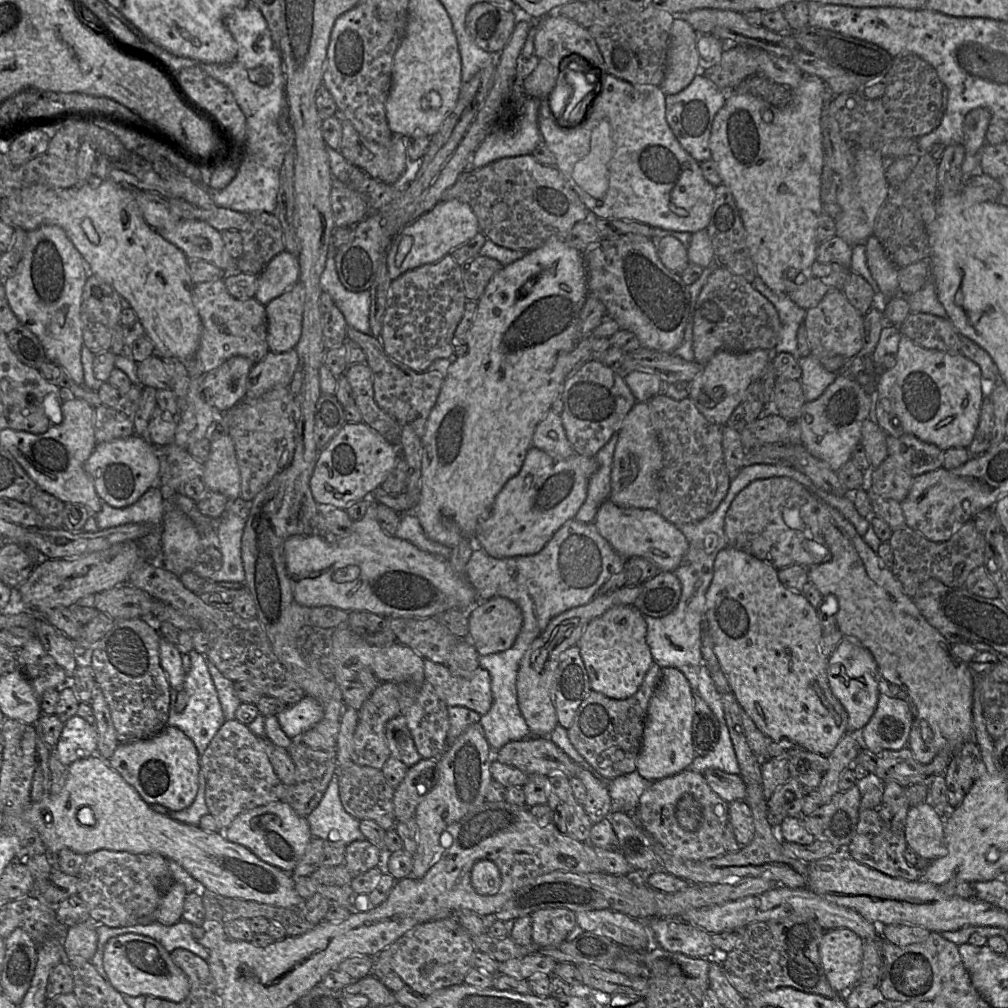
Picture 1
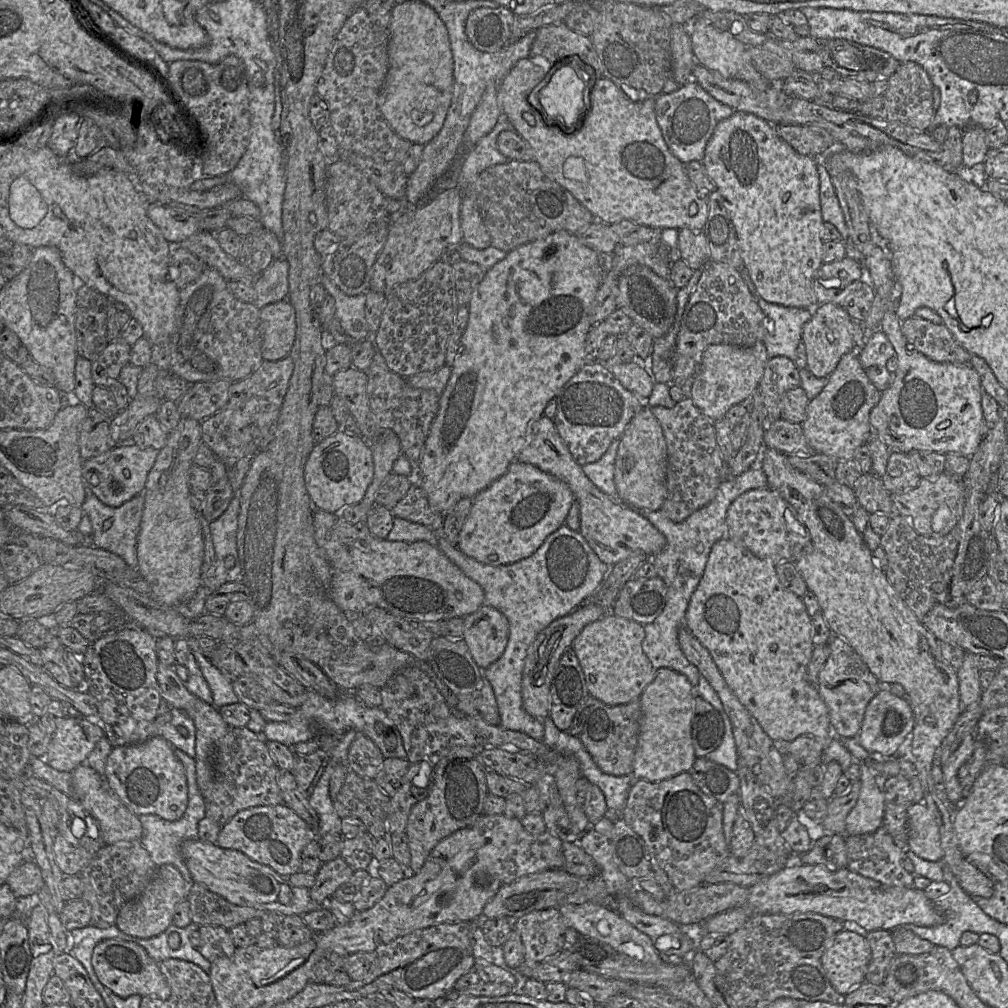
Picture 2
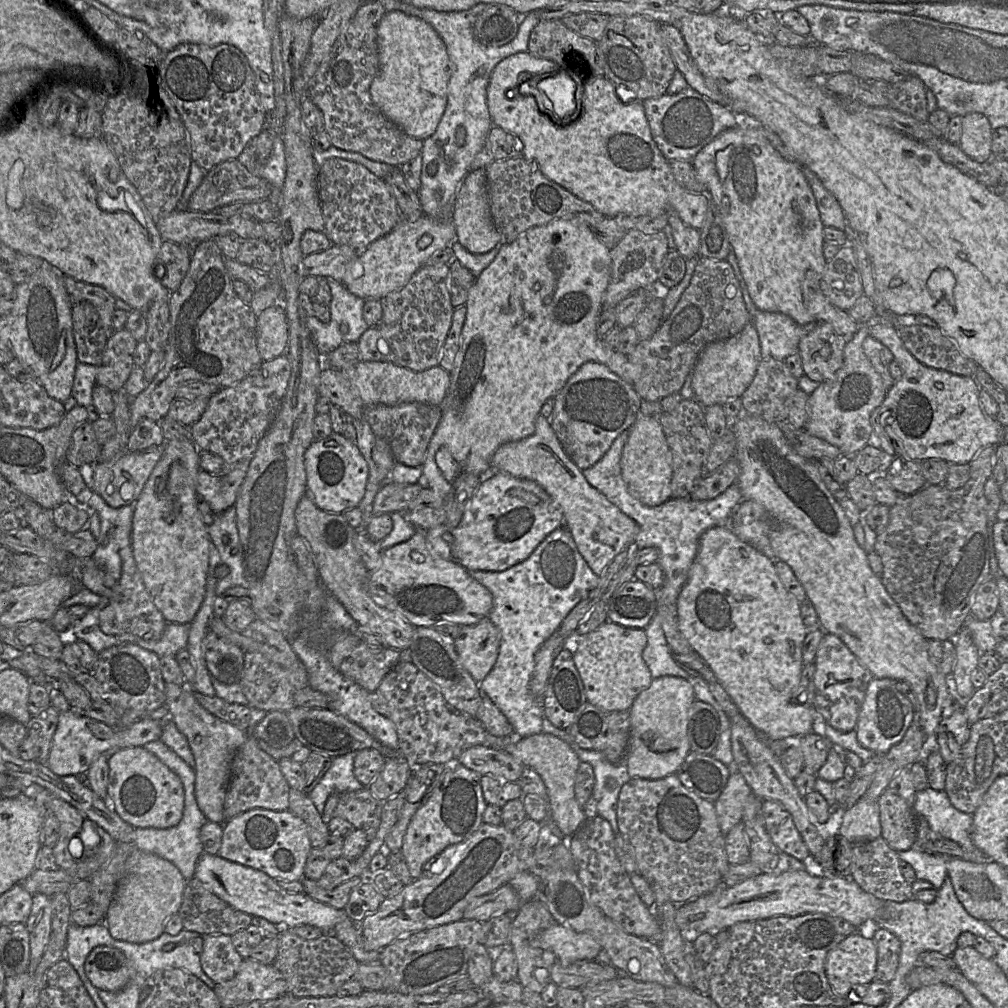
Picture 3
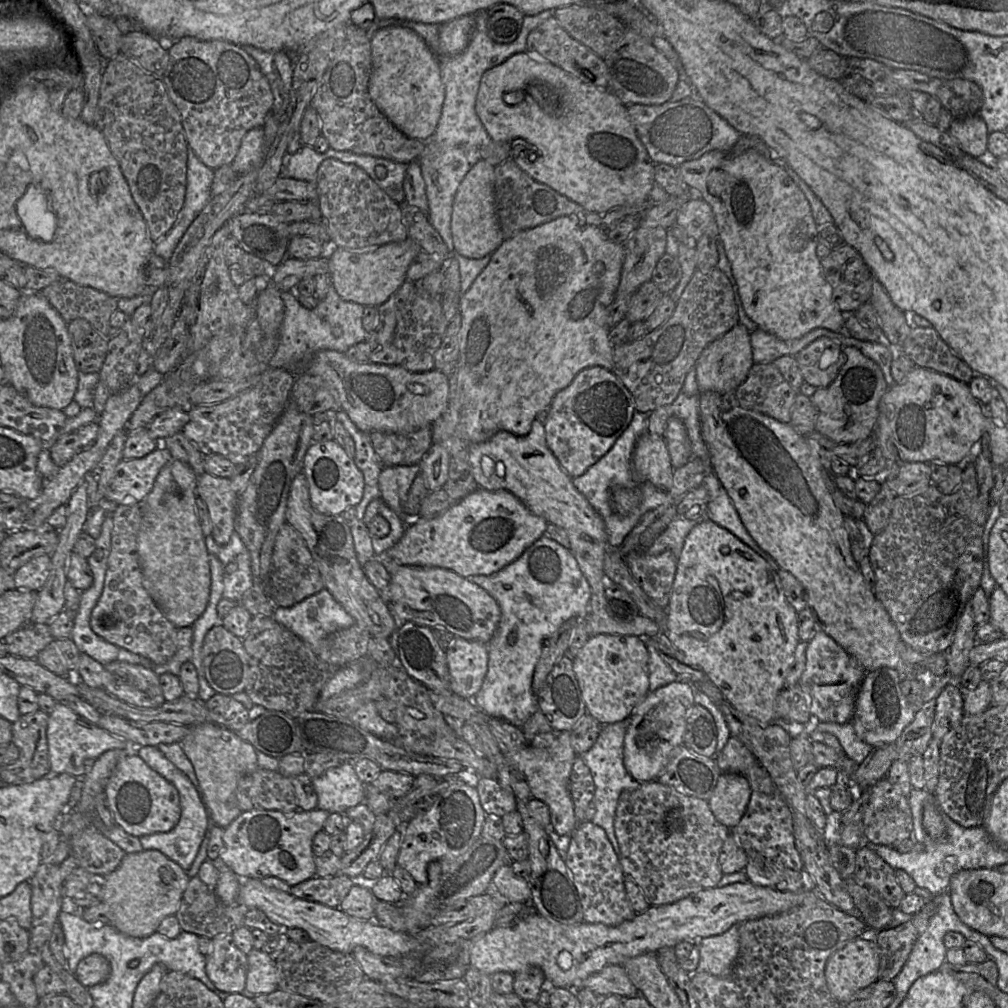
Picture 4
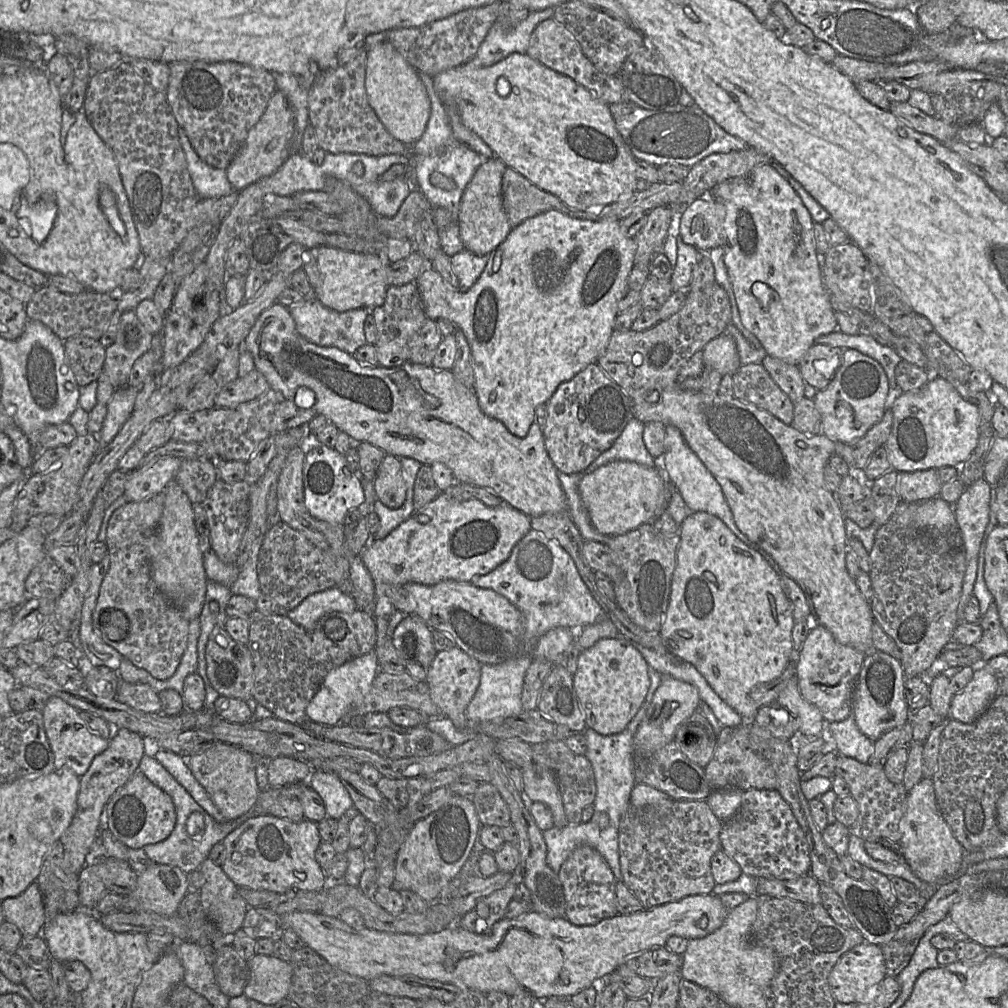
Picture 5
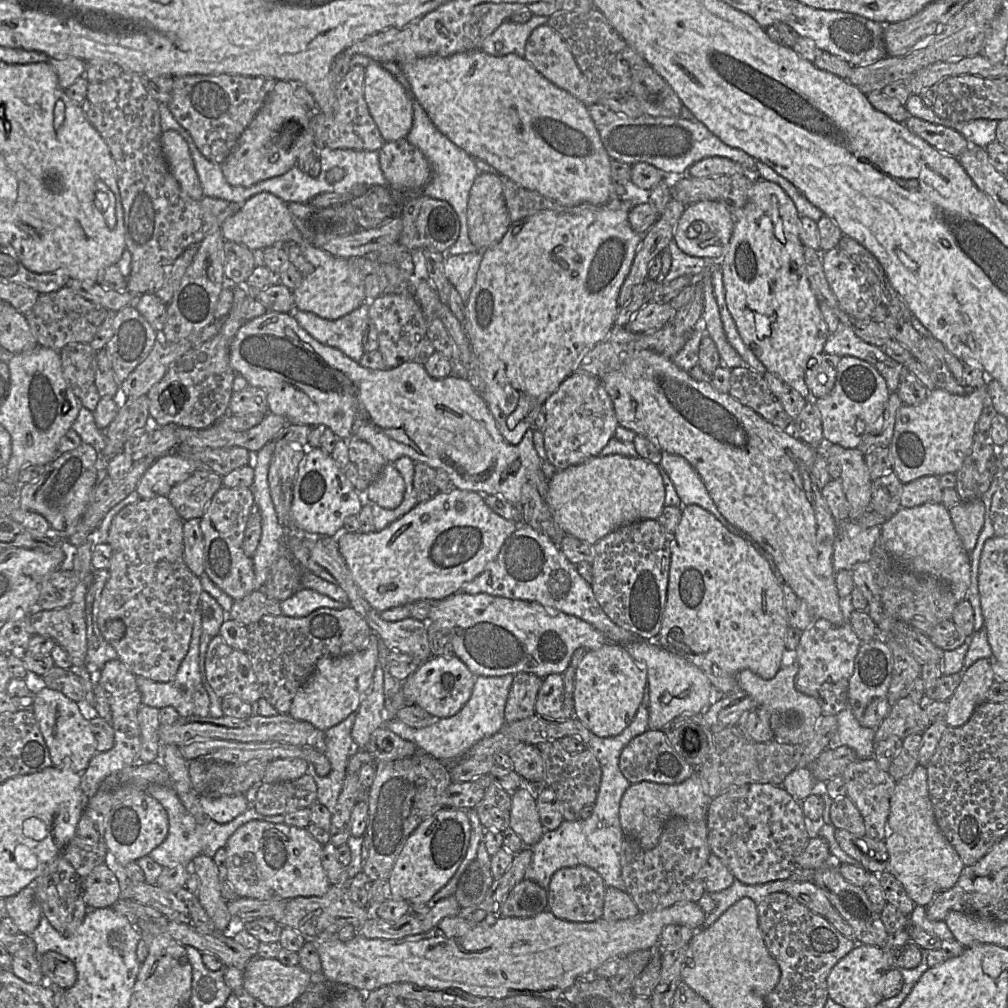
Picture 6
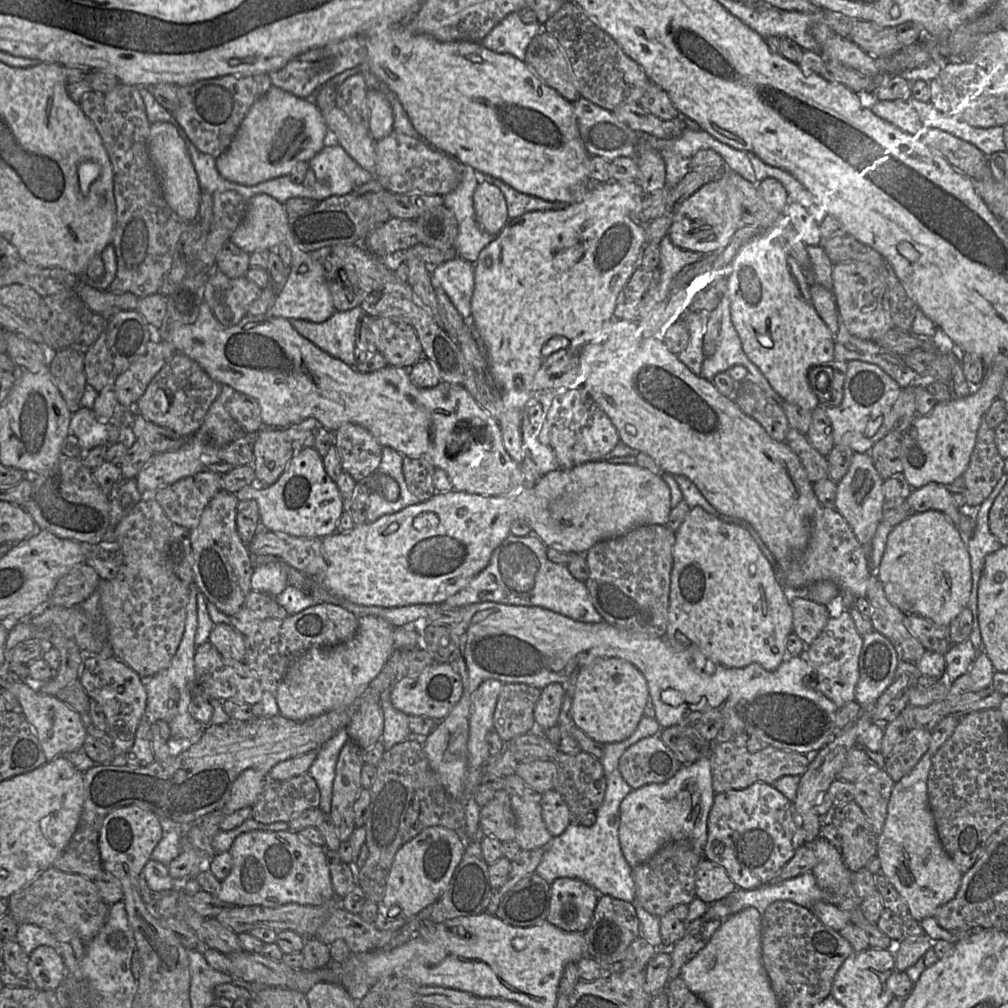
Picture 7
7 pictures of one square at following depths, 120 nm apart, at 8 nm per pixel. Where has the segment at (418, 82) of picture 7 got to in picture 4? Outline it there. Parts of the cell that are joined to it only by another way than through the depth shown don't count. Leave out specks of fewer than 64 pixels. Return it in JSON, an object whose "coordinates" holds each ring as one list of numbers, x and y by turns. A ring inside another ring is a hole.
{"coordinates":[[526,50,515,53,483,73,475,112,492,140,511,142,510,158,521,170,587,211,604,213,617,207,645,204,648,200,655,184,654,163,636,134,627,106,609,89,586,84,559,66],[535,84,543,87,541,91,536,89,542,106,530,92,530,87]]}

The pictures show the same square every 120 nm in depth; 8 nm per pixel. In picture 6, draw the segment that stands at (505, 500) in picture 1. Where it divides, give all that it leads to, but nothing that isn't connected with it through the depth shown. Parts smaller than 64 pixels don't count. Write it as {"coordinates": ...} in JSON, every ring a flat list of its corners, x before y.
{"coordinates":[[452,487,450,490,439,491,433,498,426,502,417,503,408,513,401,518,395,520,381,531,373,531,370,533,362,533,361,531,349,533,341,532,337,535,337,543,339,551,345,560,345,563,351,573,352,579,357,585,361,595,369,603,369,605,378,613,385,610,403,606,405,604,426,600,438,601,443,600,456,592,460,591,462,585,472,581,475,577,481,574,485,566,494,560,508,537,510,537,518,528,518,524,504,519,496,514,486,503,483,494,474,491,460,490]]}

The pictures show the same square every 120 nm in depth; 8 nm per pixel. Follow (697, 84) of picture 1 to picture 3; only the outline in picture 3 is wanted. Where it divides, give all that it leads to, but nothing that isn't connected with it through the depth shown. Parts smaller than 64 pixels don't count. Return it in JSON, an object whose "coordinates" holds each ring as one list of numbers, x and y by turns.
{"coordinates":[[689,86,682,92,664,94,643,102,651,135,668,161,689,161,721,132,741,124,740,118,724,107,699,94]]}

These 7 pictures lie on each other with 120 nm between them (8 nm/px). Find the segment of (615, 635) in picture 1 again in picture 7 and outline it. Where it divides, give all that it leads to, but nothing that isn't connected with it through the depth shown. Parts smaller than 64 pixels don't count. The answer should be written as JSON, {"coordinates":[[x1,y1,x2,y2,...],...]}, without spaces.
{"coordinates":[[597,658,582,667,576,676,571,717,589,738,602,744,627,739,637,728,648,700,644,675,630,662,620,658]]}

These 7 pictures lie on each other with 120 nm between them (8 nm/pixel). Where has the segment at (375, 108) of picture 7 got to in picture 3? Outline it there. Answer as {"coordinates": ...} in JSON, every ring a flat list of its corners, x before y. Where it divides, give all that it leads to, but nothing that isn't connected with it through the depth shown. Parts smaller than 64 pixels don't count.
{"coordinates":[[401,11,386,12,377,25,378,73,370,85,373,103,410,137,425,140,437,129,447,104,447,88,453,72,445,44,435,29,421,18]]}

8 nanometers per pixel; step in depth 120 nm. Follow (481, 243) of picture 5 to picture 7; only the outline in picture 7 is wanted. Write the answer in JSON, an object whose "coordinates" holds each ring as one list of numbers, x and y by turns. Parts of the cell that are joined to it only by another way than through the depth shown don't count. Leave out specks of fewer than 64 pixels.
{"coordinates":[[481,180,474,192,473,203,476,220,481,229,497,236,509,222,508,207,502,191]]}

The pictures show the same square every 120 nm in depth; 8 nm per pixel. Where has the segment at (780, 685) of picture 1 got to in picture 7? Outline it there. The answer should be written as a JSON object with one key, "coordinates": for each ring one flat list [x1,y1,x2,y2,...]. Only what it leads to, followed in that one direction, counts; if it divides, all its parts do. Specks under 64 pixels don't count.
{"coordinates":[[694,506,689,507,674,535,664,639,675,648,697,650,705,655,707,661,702,671,705,674,712,674,716,665,742,668,751,663,758,663,767,671,776,670,783,661,787,637,792,633,790,597,749,532]]}

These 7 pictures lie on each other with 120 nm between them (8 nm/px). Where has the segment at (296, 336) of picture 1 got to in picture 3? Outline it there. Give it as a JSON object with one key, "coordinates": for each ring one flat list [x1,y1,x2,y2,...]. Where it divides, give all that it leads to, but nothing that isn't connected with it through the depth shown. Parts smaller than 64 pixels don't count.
{"coordinates":[[275,304,263,310,256,319,256,345,263,361,270,361,287,350,288,321,285,309]]}

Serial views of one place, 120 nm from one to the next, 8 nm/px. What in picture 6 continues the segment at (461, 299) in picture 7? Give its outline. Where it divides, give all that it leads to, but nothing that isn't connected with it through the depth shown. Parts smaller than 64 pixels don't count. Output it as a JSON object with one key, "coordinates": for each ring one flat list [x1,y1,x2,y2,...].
{"coordinates":[[482,252,451,255,444,258,444,273,466,303,475,284]]}

